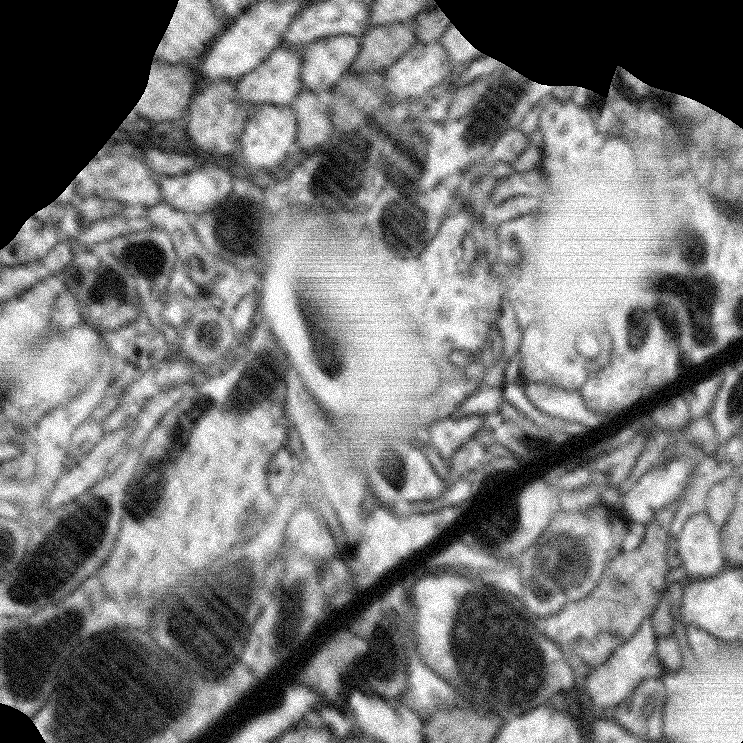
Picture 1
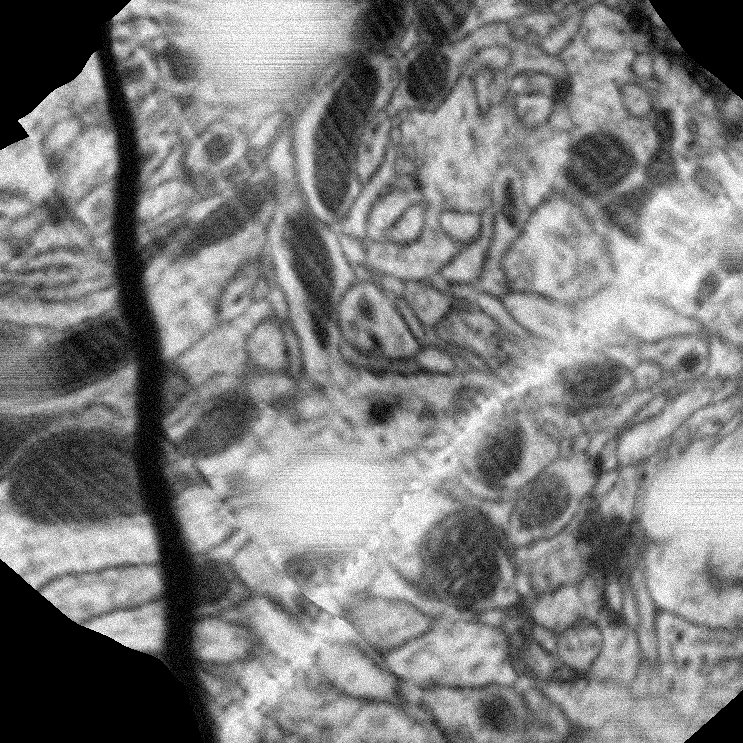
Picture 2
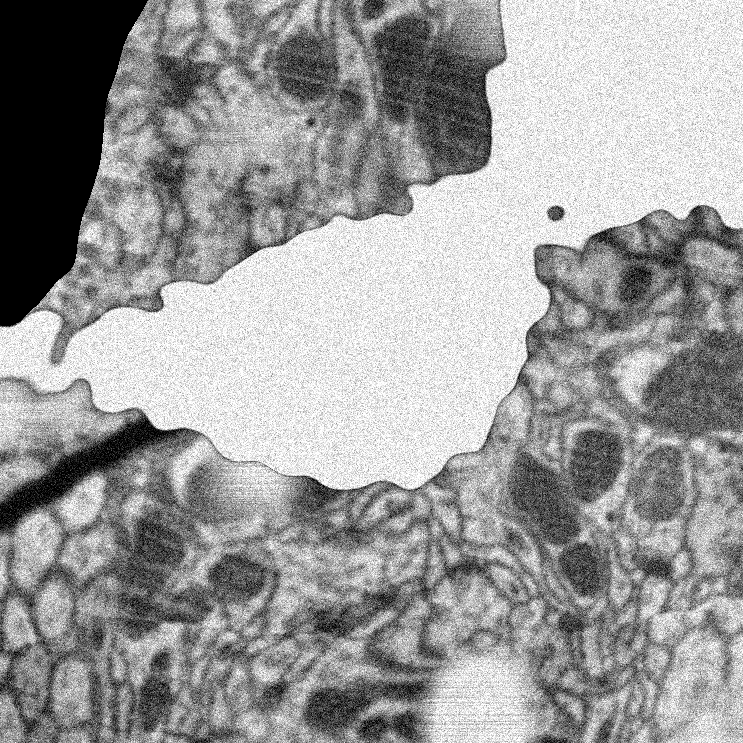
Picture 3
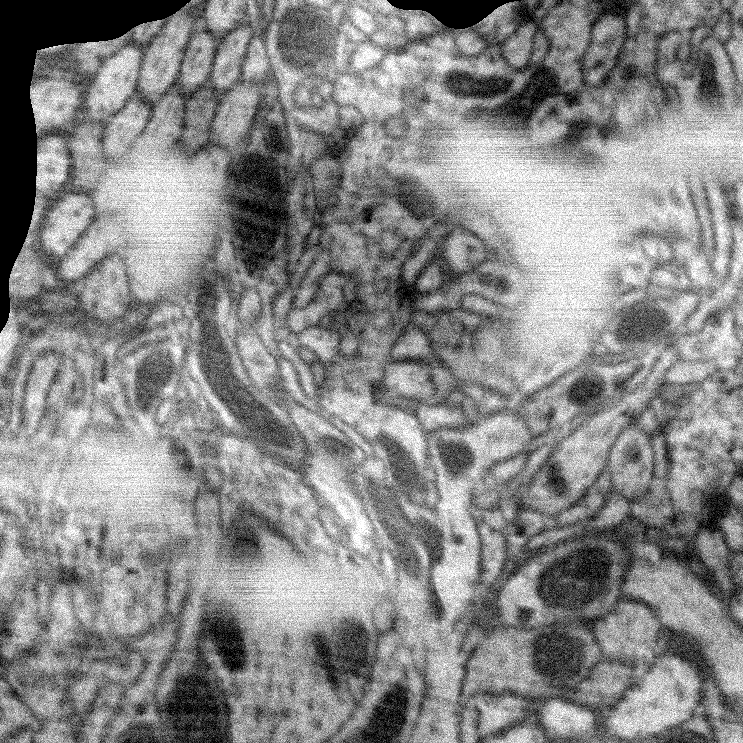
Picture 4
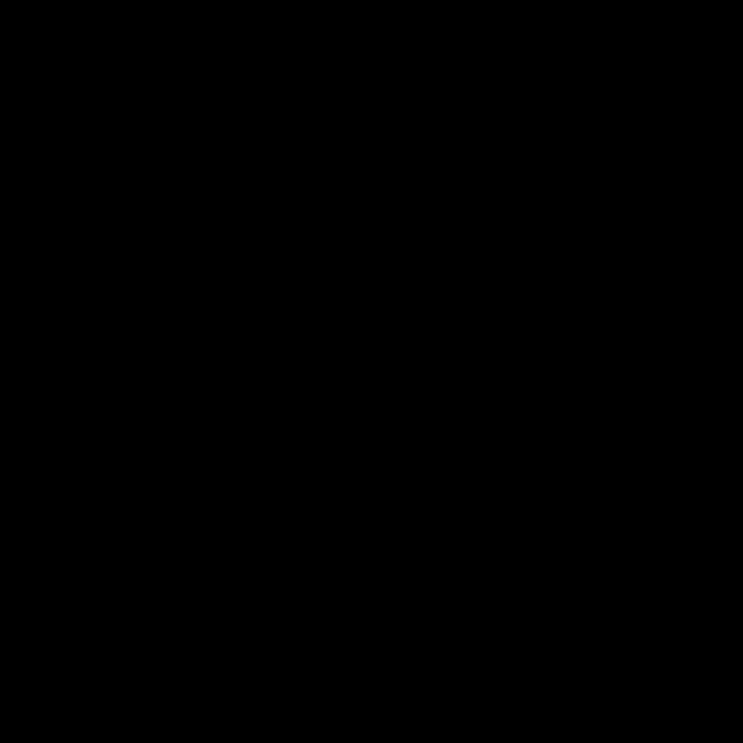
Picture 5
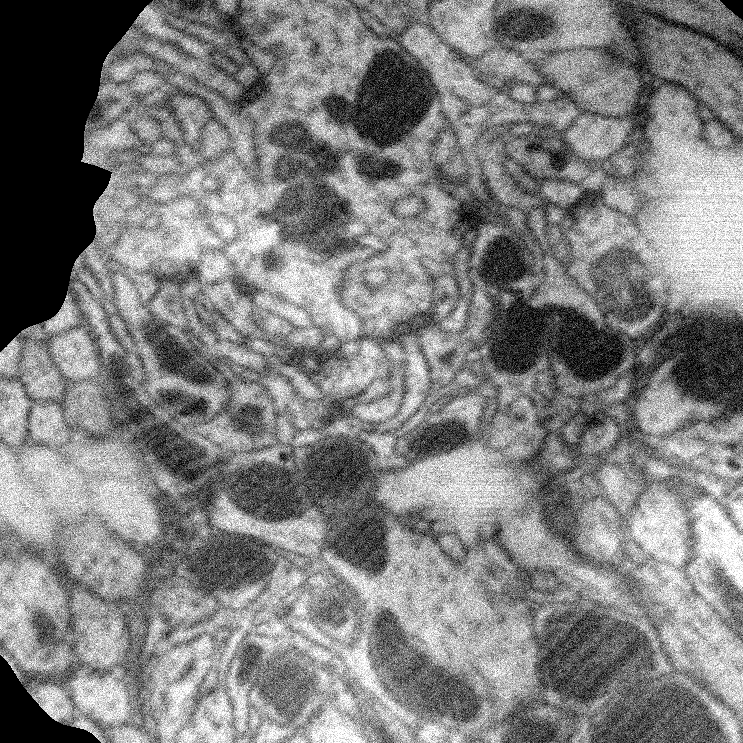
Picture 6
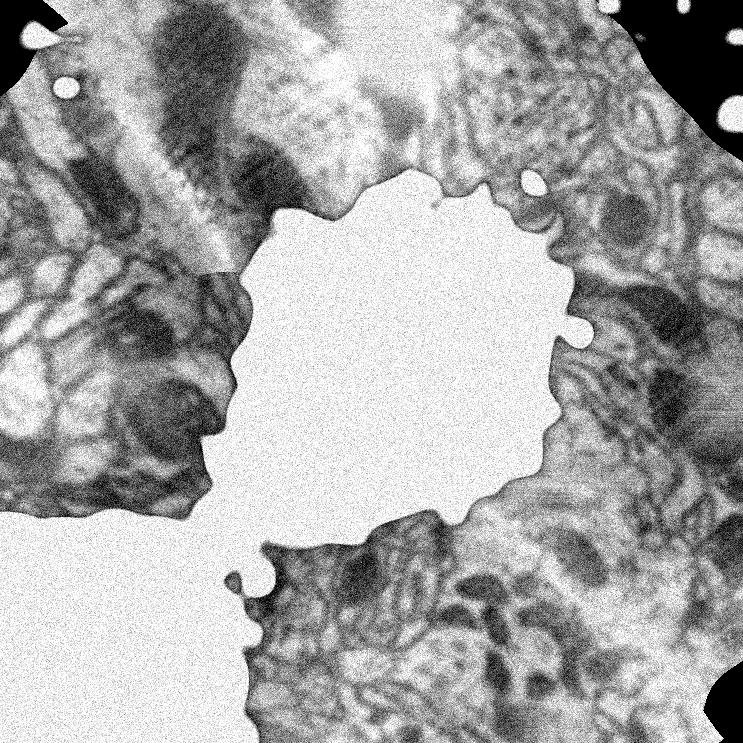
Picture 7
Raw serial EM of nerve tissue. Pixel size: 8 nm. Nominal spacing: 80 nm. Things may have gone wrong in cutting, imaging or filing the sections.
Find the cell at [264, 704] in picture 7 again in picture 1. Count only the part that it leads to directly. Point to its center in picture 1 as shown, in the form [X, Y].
[719, 503]

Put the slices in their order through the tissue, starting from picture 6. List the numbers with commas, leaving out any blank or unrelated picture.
6, 3, 1, 2, 7, 4

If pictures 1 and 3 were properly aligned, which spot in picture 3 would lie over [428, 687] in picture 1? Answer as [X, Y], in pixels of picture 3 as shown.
[690, 309]

